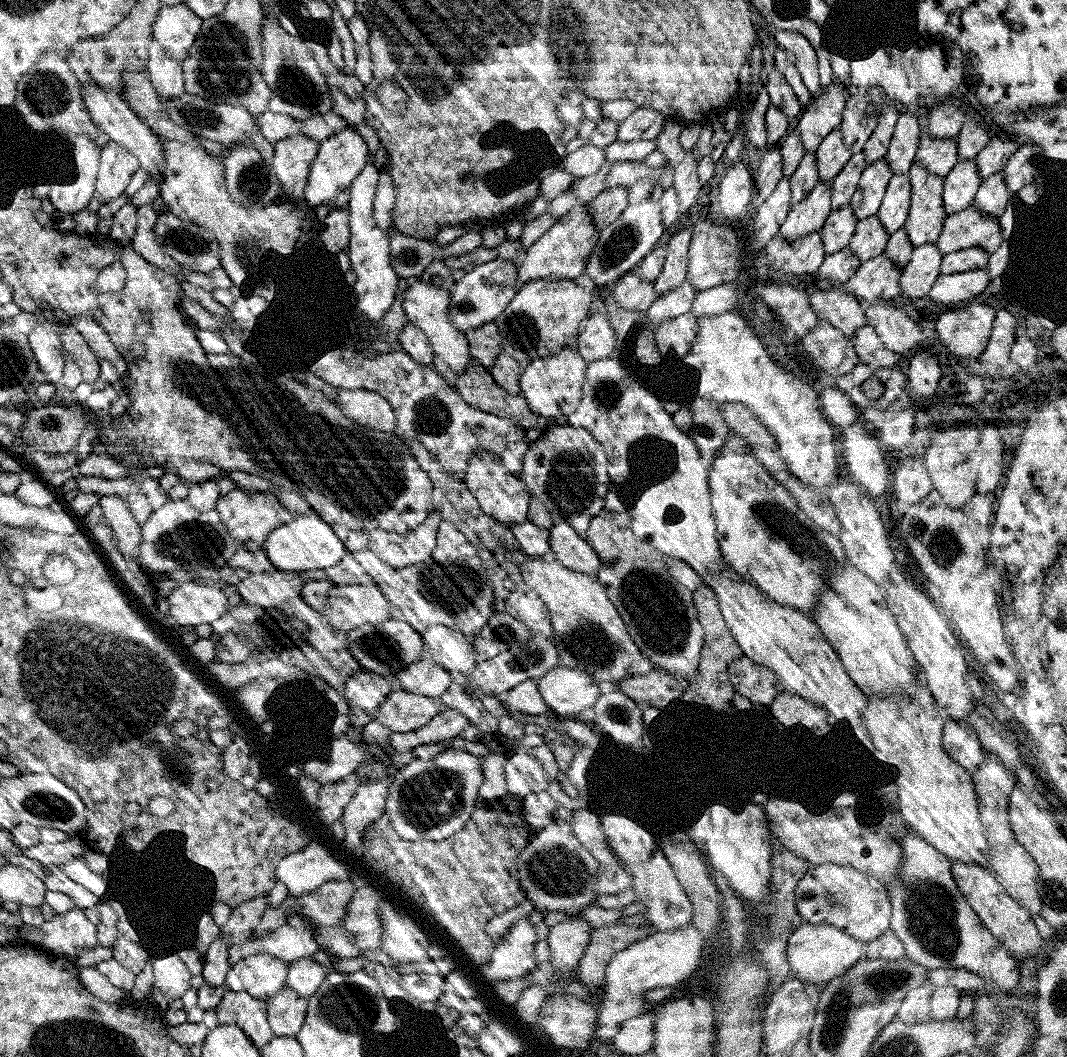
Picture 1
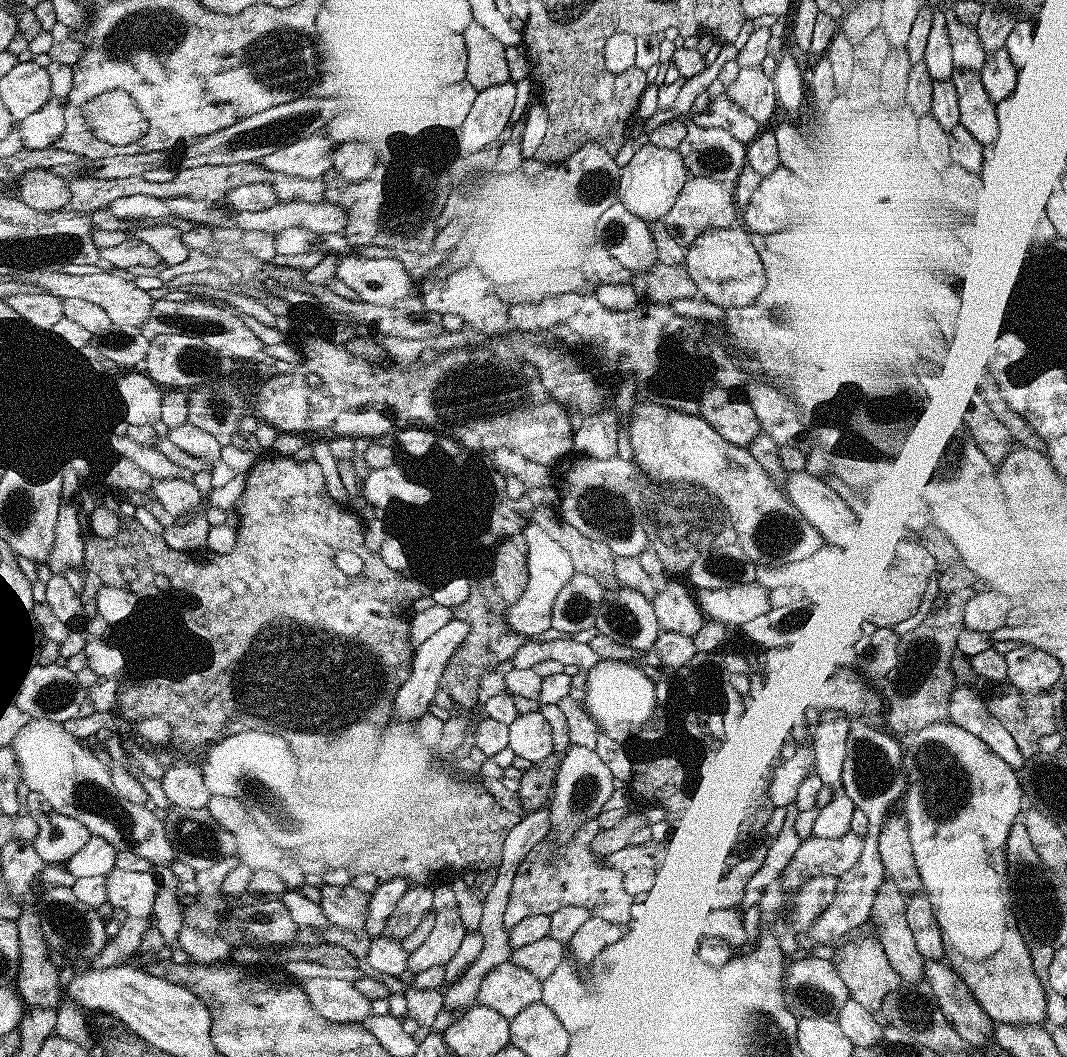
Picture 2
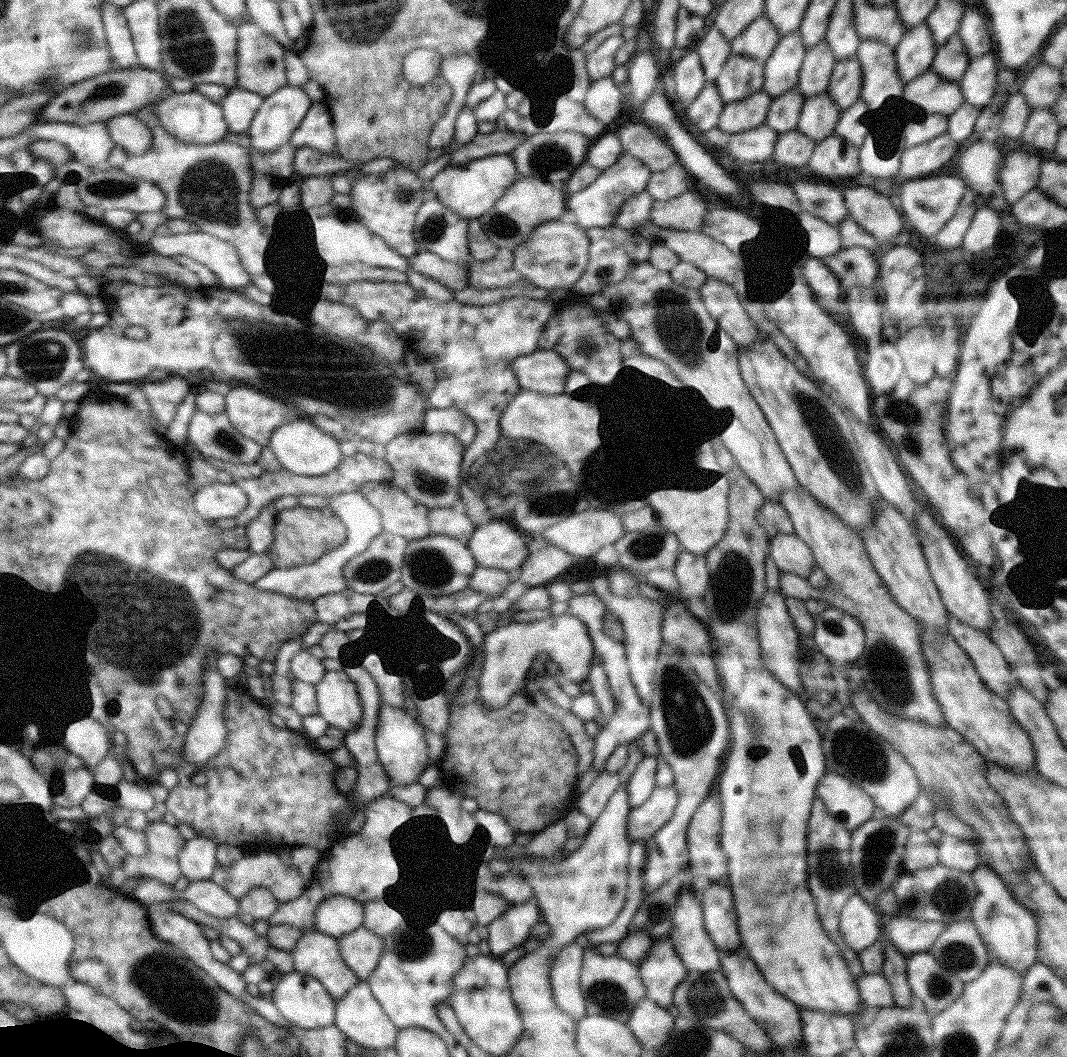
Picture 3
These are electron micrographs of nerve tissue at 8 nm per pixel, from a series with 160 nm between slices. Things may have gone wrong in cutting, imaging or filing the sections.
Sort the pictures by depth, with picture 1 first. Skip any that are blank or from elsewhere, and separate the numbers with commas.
1, 3, 2

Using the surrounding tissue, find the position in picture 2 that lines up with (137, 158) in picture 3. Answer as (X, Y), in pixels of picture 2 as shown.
(339, 179)

